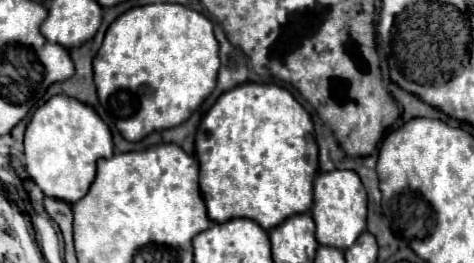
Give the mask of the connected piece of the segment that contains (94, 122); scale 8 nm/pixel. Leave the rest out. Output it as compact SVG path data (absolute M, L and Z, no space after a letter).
M54 95L44 105L36 109L30 123L26 125L24 133L24 155L26 155L26 171L34 179L34 183L44 191L48 197L62 199L66 203L76 203L88 193L88 187L96 175L96 161L100 157L112 157L112 133L110 127L102 121L102 117L82 101L68 97L68 95Z

